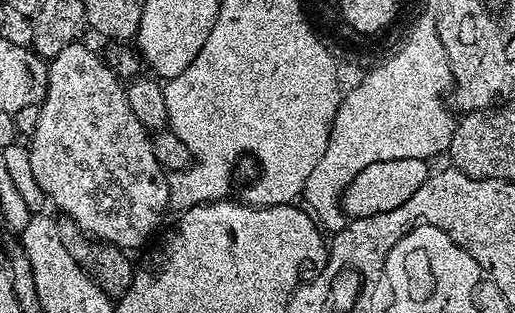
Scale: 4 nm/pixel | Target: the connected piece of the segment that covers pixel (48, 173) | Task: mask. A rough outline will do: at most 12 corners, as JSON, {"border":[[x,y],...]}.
{"border":[[82,41],[49,60],[33,184],[87,235],[140,246],[168,172]]}

